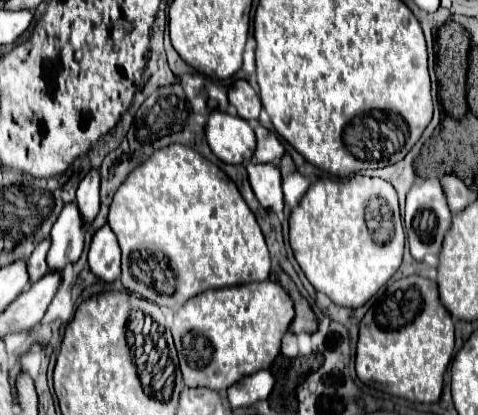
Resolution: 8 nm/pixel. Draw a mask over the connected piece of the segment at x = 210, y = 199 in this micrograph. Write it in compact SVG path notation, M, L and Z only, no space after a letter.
M181 145L165 147L165 151L157 151L157 155L151 155L141 167L137 167L137 171L133 171L133 175L129 175L125 179L125 183L117 189L117 195L113 197L113 203L109 209L109 227L117 235L119 247L123 253L123 257L121 257L121 269L123 269L121 271L121 283L123 283L123 287L127 291L135 293L137 297L143 297L143 299L153 301L153 303L163 305L163 307L171 307L171 309L181 307L191 297L195 297L203 291L209 291L209 289L221 289L221 287L249 283L249 281L265 281L269 277L269 271L271 271L271 257L269 257L269 251L265 245L265 237L263 237L263 233L255 221L255 215L251 213L247 203L243 201L239 189L217 165L211 165L209 161L205 161L191 147L181 147Z

